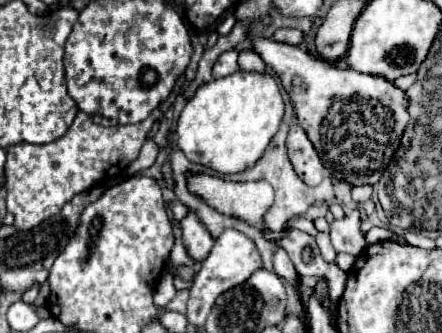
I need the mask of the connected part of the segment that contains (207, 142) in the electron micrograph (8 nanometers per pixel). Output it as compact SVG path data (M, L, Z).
M237 71L229 77L203 83L183 107L175 141L185 157L219 173L237 173L253 167L265 153L283 119L283 99L271 75Z

